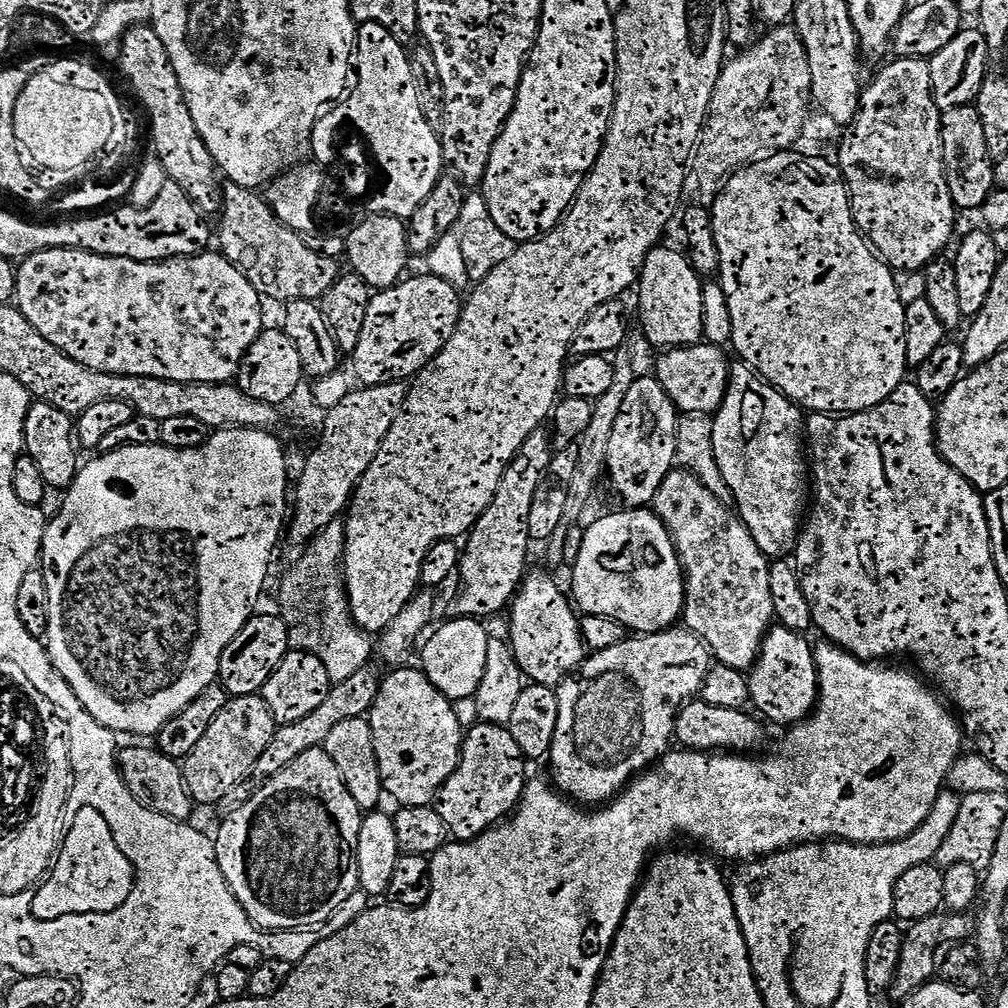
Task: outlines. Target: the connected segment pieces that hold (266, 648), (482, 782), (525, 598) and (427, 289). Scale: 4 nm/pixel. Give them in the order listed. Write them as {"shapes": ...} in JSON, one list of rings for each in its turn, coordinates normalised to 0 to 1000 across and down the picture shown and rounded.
{"shapes":[[[[251,610],[246,620],[234,630],[228,641],[224,641],[220,649],[217,682],[221,683],[227,691],[255,689],[286,646],[288,646],[286,622],[283,621],[281,614],[277,610]]],[[[472,716],[468,723],[465,721],[454,760],[431,795],[445,826],[456,835],[471,833],[485,821],[491,821],[501,812],[507,811],[520,793],[520,761],[522,755],[518,744],[514,744],[514,736],[510,736],[503,721],[479,716]]],[[[528,565],[521,570],[516,586],[506,600],[508,612],[504,615],[502,631],[516,666],[529,679],[555,680],[581,654],[581,640],[575,628],[576,612],[562,587],[561,591],[550,572]]],[[[406,273],[390,286],[370,293],[363,319],[359,319],[361,333],[355,335],[355,343],[347,353],[353,360],[352,376],[357,376],[358,382],[408,378],[446,339],[456,318],[457,291],[446,280],[438,280],[438,276],[420,273]]]]}

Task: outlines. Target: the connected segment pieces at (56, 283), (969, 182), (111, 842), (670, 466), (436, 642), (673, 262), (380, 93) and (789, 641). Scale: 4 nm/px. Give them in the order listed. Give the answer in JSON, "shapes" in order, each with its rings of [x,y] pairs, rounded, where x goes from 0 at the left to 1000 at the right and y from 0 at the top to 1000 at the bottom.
{"shapes":[[[[51,246],[28,255],[19,263],[16,271],[15,305],[27,315],[58,347],[62,347],[69,355],[73,355],[81,363],[92,365],[98,369],[108,369],[114,373],[148,373],[158,377],[173,379],[200,379],[201,381],[225,381],[235,376],[240,355],[248,347],[248,343],[258,334],[263,324],[260,295],[253,284],[238,271],[220,252],[207,248],[196,254],[177,254],[174,258],[130,258],[129,256],[113,256],[98,254],[92,250],[83,250],[80,246]]],[[[964,103],[936,108],[933,112],[933,132],[937,150],[937,172],[942,185],[944,199],[949,207],[975,207],[976,201],[986,189],[988,169],[978,149],[978,129],[974,129],[974,117]]],[[[76,802],[70,807],[69,816],[63,826],[63,836],[42,876],[35,882],[37,894],[44,893],[56,881],[56,873],[63,873],[63,885],[71,892],[60,893],[56,897],[56,905],[68,909],[70,905],[108,905],[117,903],[125,891],[129,891],[131,882],[135,880],[135,863],[129,851],[121,847],[113,827],[109,823],[109,815],[92,802]]],[[[636,372],[625,383],[617,411],[609,419],[609,432],[605,434],[605,450],[601,461],[601,476],[620,496],[622,503],[635,506],[646,501],[653,490],[653,482],[669,466],[671,460],[671,419],[673,406],[661,391],[650,372]]],[[[448,613],[445,616],[445,619],[438,620],[437,624],[434,622],[420,636],[421,648],[418,649],[416,658],[419,660],[419,666],[427,673],[427,677],[431,677],[436,687],[449,696],[457,696],[456,694],[462,693],[463,690],[464,693],[471,691],[482,669],[486,628],[472,613]]],[[[652,244],[647,247],[643,255],[639,257],[639,262],[635,265],[635,273],[633,275],[633,287],[635,286],[635,321],[639,324],[639,333],[654,347],[662,347],[664,345],[684,345],[686,341],[693,341],[698,337],[698,320],[696,319],[696,292],[698,291],[698,282],[696,276],[691,272],[686,264],[684,255],[678,249],[670,250],[667,246],[659,246],[660,244]]],[[[357,24],[353,33],[353,46],[351,49],[351,79],[353,83],[348,88],[347,94],[344,96],[345,103],[343,103],[343,109],[347,113],[347,119],[353,119],[353,123],[357,123],[357,127],[361,127],[361,131],[365,131],[365,135],[369,135],[369,143],[373,143],[371,148],[371,159],[375,160],[380,167],[385,167],[385,175],[389,175],[389,179],[385,179],[385,187],[381,187],[381,190],[377,190],[377,194],[373,194],[372,200],[364,200],[363,206],[366,211],[375,214],[393,214],[397,218],[402,220],[408,219],[409,213],[416,208],[416,206],[423,201],[427,196],[427,192],[431,188],[431,185],[435,180],[438,172],[441,170],[442,164],[440,161],[440,147],[437,143],[437,135],[434,128],[427,125],[427,121],[423,121],[423,113],[419,113],[419,105],[417,104],[417,98],[415,97],[415,85],[411,85],[411,73],[407,69],[407,52],[402,45],[395,42],[395,38],[391,38],[391,34],[378,24]]],[[[773,621],[767,622],[758,632],[754,651],[742,671],[742,689],[745,701],[750,701],[749,705],[759,715],[789,720],[795,714],[801,714],[810,701],[810,695],[813,692],[813,668],[807,640],[802,640],[798,635],[801,634],[795,628]]]]}

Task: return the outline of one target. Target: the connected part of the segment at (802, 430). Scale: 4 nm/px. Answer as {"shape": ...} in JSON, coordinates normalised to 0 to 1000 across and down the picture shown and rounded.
{"shape":[[[730,359],[725,362],[722,386],[714,406],[708,411],[706,422],[712,466],[716,466],[716,474],[726,488],[729,507],[738,517],[742,529],[759,552],[785,553],[794,536],[796,517],[804,496],[799,410],[794,402],[775,391],[741,361]]]}

